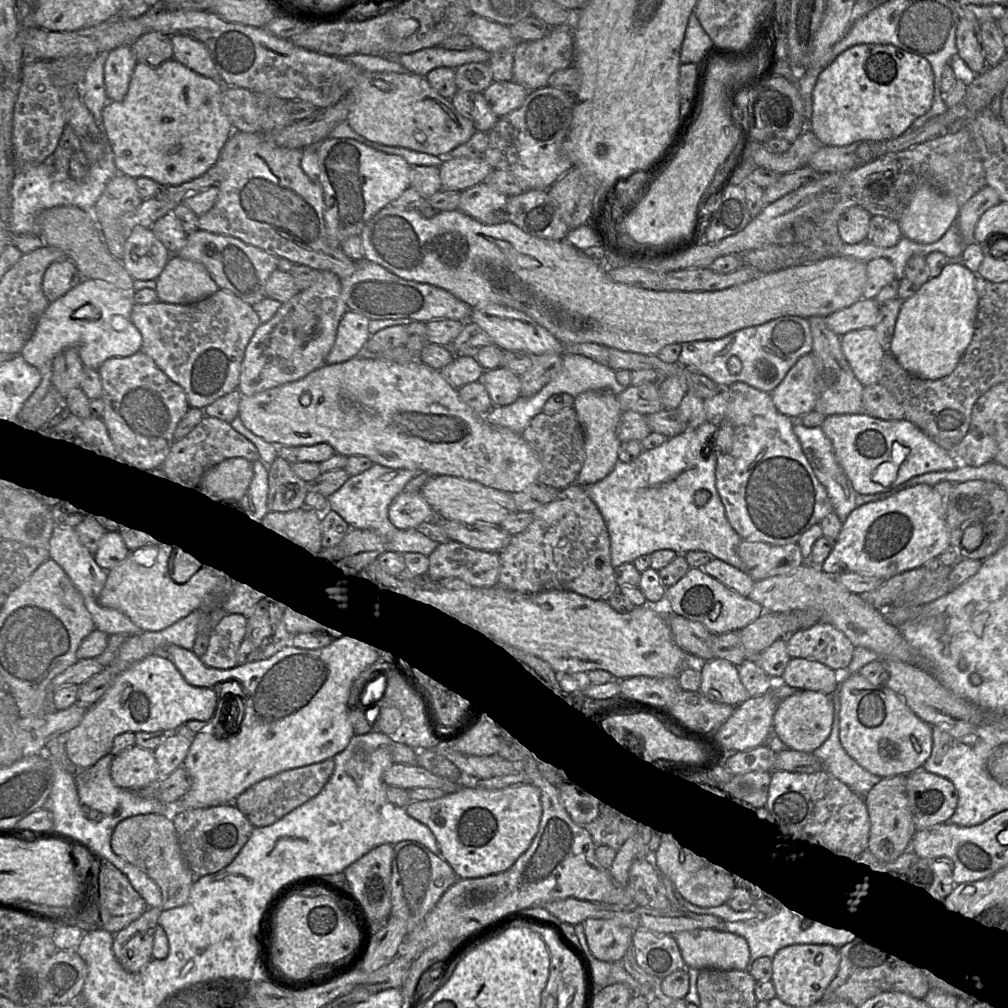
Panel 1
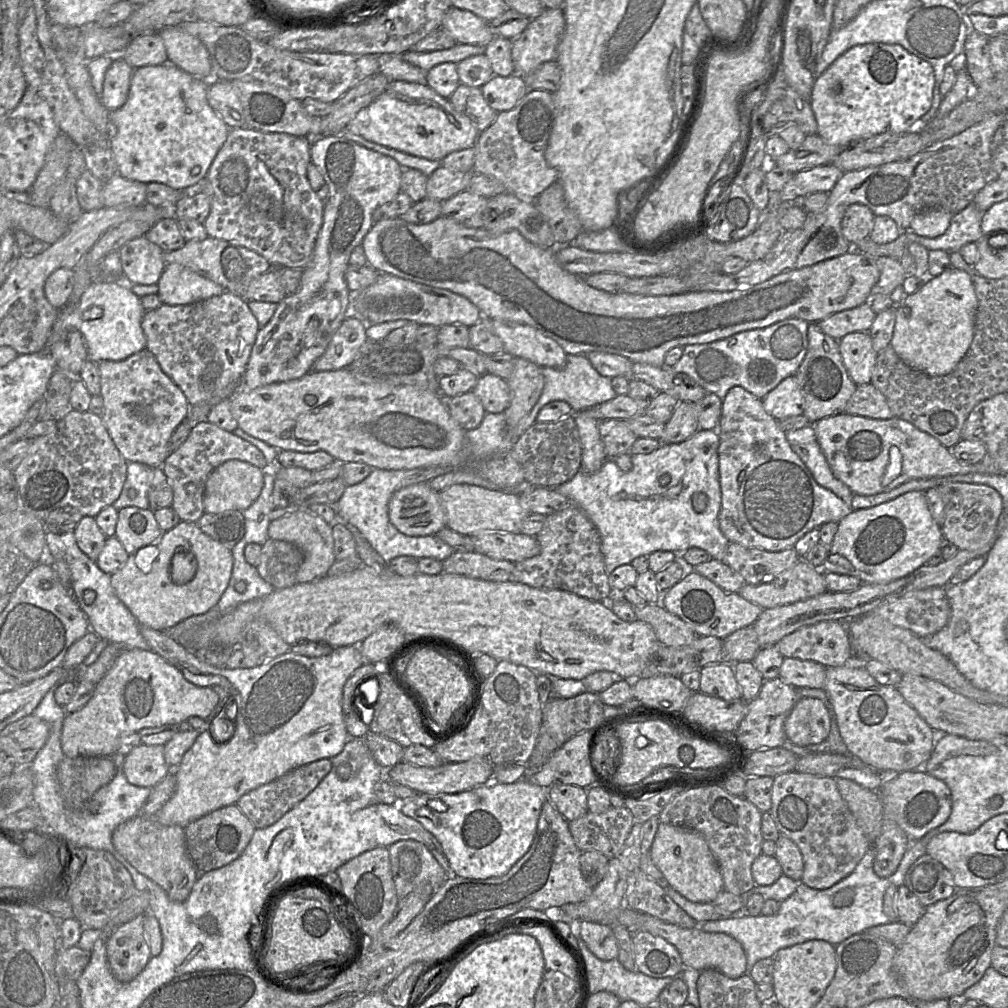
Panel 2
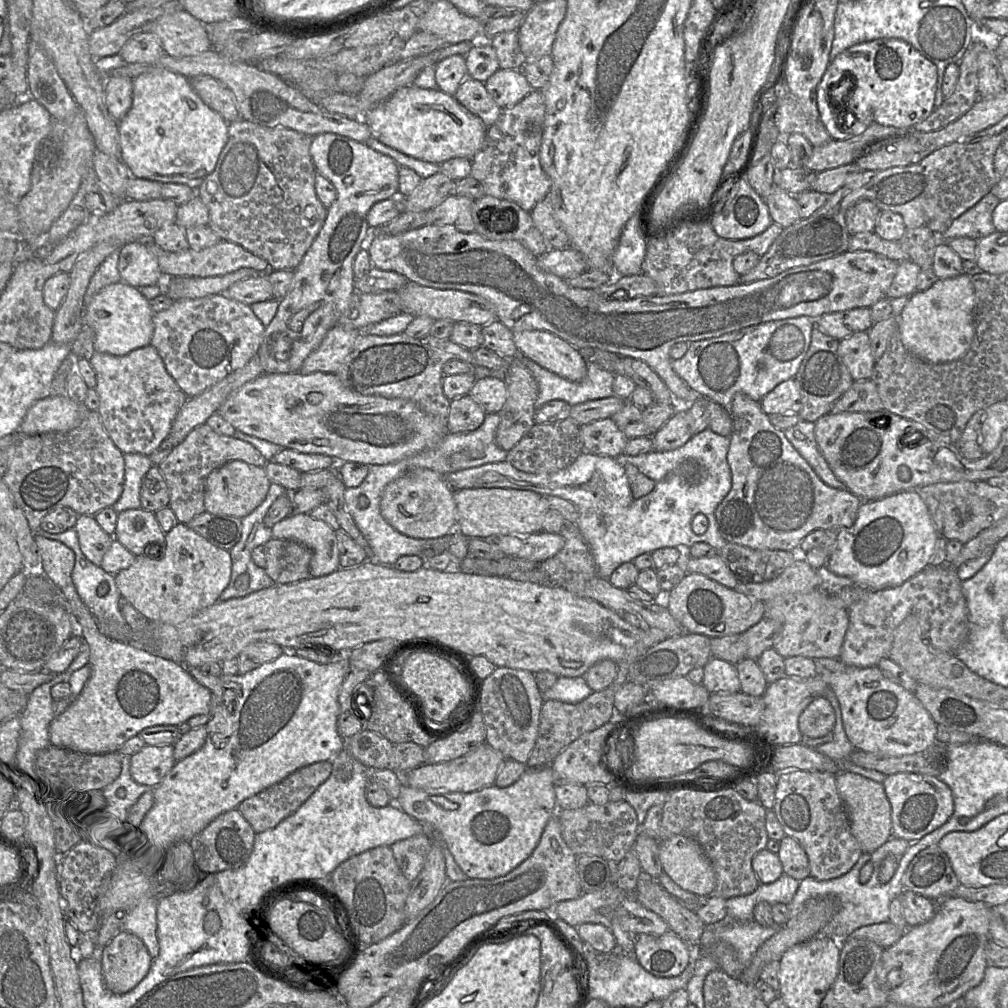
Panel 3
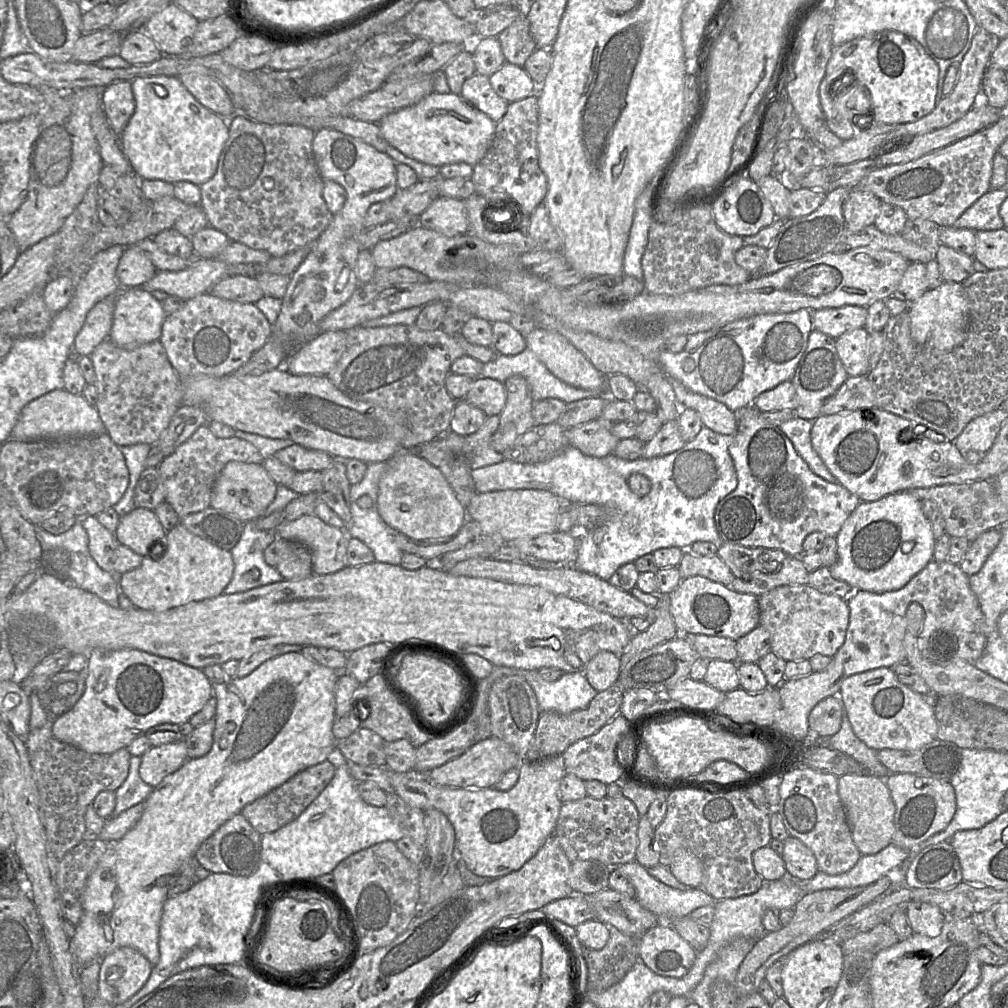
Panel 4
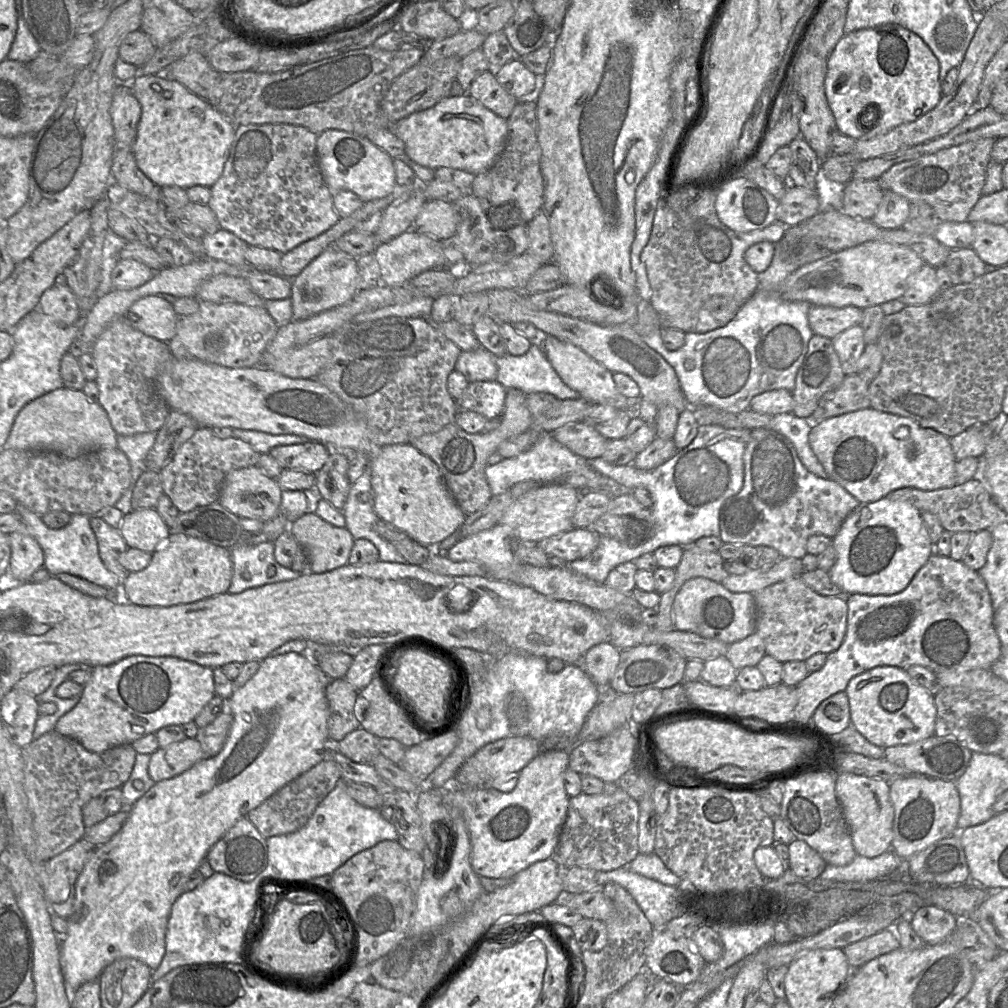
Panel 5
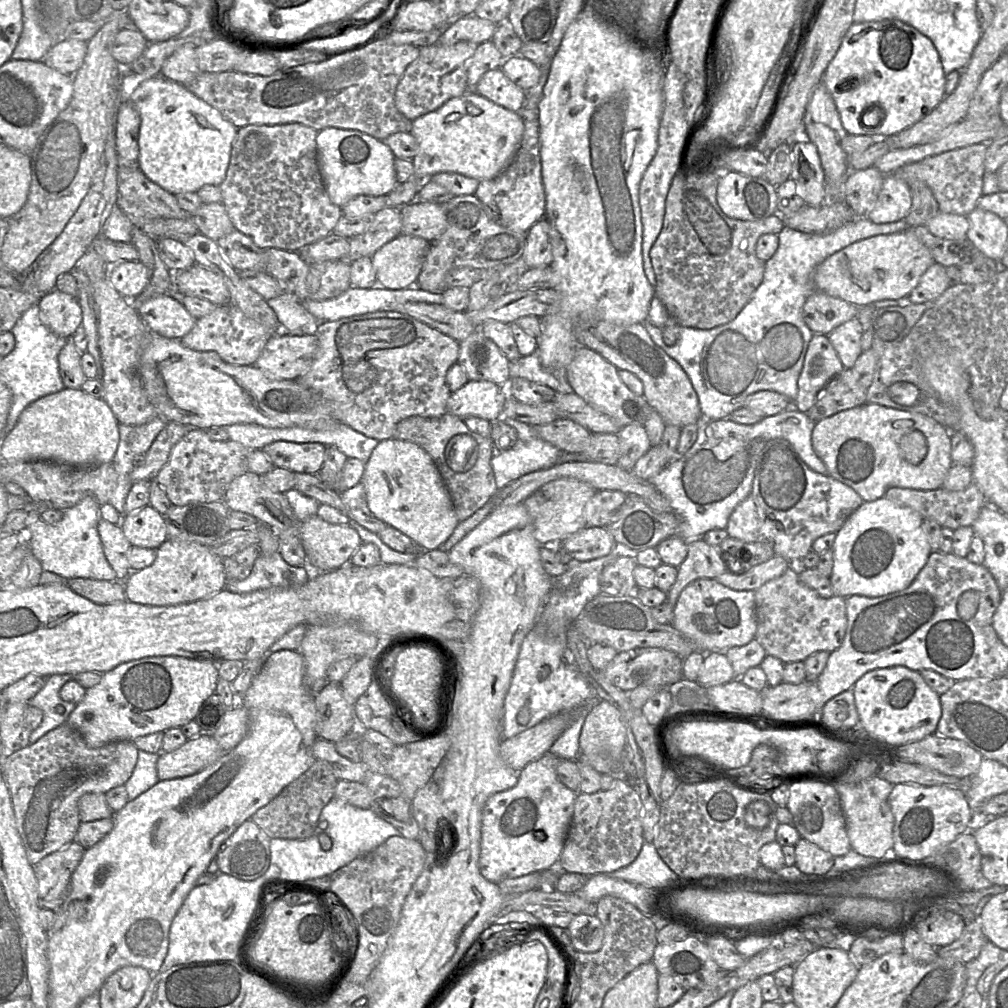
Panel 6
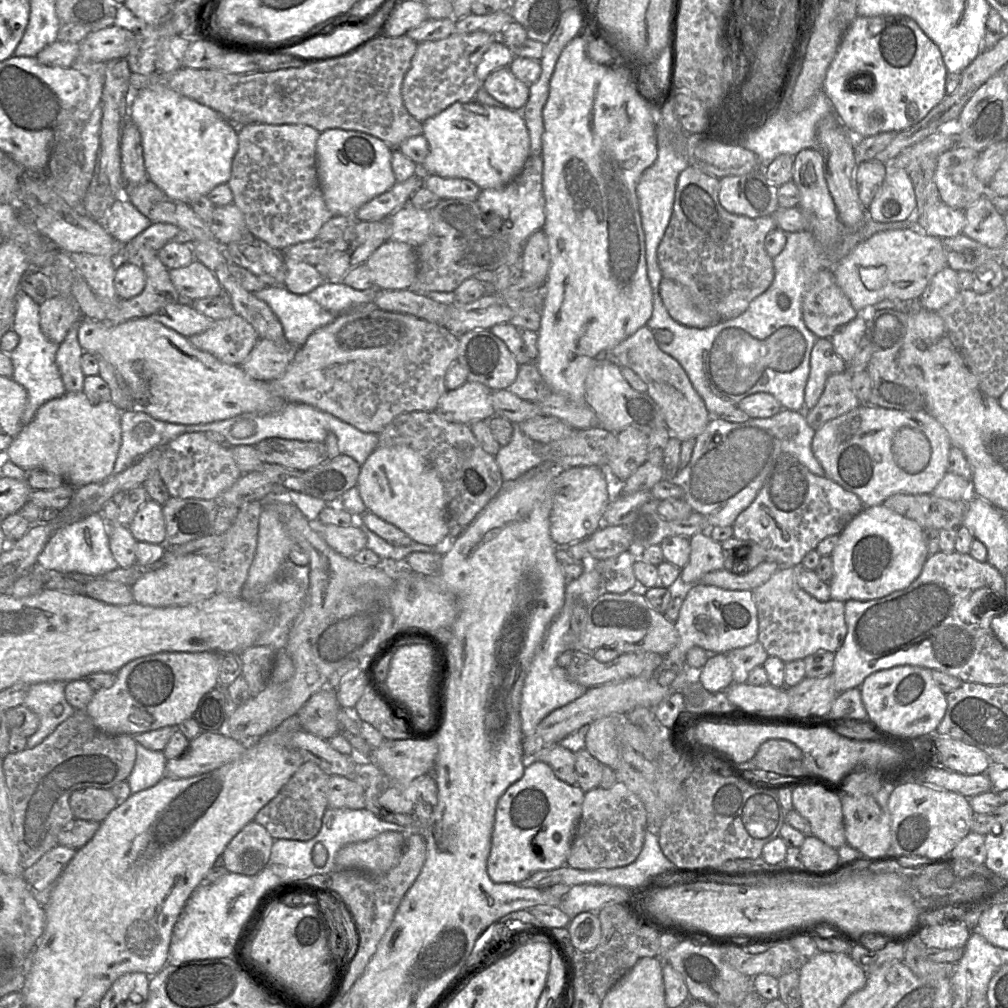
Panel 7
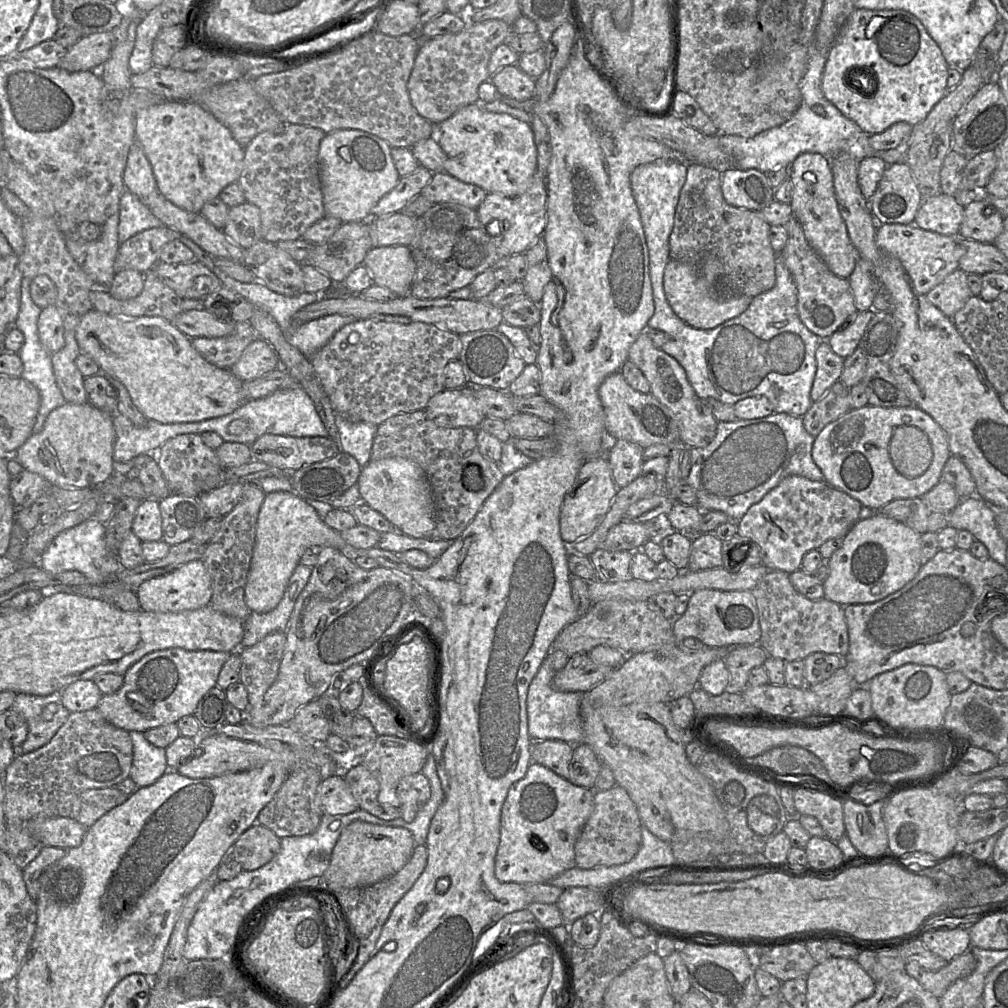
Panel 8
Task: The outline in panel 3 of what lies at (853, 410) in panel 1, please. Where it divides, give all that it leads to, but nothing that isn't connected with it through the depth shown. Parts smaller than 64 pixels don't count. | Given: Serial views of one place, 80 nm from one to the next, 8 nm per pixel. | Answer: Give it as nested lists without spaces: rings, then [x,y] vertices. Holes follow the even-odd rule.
[[[814,323],[809,349],[794,377],[800,393],[802,407],[798,412],[801,420],[815,423],[830,413],[833,404],[854,383],[838,352],[839,340],[823,333]]]

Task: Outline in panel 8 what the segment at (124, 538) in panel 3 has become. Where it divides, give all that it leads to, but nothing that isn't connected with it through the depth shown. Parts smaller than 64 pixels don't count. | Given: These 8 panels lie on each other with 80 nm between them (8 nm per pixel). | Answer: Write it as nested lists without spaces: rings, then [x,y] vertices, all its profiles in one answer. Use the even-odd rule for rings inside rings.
[[[143,500],[137,509],[131,531],[142,541],[159,541],[163,538],[163,520],[159,500]]]

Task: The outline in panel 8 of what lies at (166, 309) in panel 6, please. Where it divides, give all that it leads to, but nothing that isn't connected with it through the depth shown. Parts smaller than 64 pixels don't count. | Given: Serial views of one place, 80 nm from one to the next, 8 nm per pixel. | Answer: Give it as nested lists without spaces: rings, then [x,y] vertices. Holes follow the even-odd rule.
[[[205,309],[183,311],[171,322],[190,339],[224,337],[235,327],[235,323],[220,321]]]

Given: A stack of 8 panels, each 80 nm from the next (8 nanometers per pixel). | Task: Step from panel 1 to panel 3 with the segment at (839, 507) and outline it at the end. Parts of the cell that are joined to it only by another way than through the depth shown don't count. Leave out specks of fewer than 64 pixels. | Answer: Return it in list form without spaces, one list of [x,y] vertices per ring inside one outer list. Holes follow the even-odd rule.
[[[801,420],[798,424],[785,429],[783,432],[825,484],[837,489],[846,489],[844,483],[836,477],[820,452],[814,430],[815,423]]]

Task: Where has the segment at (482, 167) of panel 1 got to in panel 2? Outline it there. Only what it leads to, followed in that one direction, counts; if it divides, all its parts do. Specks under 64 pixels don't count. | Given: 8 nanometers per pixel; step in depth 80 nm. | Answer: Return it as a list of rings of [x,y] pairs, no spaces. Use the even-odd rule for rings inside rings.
[[[440,166],[428,177],[426,184],[426,198],[444,202],[456,194],[466,190],[470,184],[474,171],[455,172]]]

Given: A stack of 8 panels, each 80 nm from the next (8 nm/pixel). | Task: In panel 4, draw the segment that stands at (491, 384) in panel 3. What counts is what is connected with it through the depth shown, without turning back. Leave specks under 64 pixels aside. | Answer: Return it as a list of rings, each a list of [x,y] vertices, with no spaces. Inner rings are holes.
[[[477,377],[474,379],[464,399],[471,405],[482,410],[487,417],[499,415],[505,406],[506,387],[502,382],[496,379]]]

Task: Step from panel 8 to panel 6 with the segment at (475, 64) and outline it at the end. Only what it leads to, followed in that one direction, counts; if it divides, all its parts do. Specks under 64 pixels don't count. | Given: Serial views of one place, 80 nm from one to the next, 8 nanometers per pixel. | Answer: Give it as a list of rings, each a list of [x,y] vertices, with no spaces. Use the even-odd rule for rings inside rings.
[[[462,41],[443,46],[435,43],[420,48],[419,56],[405,69],[395,91],[395,106],[410,120],[415,120],[440,108],[451,98],[464,95],[468,91],[467,69],[469,60],[478,44]]]

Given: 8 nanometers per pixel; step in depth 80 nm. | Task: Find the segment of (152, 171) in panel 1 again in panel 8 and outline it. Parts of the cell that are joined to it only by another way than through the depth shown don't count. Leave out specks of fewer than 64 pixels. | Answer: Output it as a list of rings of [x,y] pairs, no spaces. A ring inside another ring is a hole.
[[[164,100],[140,110],[136,115],[136,143],[148,159],[157,190],[177,207],[192,213],[200,213],[203,205],[218,198],[221,191],[236,183],[244,164],[244,147],[232,136],[230,130],[217,120],[207,109],[195,102]]]

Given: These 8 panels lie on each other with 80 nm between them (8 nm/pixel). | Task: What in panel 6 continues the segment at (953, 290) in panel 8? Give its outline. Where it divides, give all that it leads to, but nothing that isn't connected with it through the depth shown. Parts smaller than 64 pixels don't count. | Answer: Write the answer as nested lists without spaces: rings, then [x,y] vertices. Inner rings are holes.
[[[934,263],[921,276],[917,286],[911,291],[908,300],[914,304],[928,302],[938,298],[950,285],[946,267]]]

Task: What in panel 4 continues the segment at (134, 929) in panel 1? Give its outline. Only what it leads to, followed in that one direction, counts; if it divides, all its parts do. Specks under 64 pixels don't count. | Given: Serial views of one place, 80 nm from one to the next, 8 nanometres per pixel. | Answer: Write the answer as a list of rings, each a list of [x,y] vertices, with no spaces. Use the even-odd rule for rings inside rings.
[[[120,947],[103,957],[98,982],[99,996],[118,1005],[137,993],[148,980],[153,965],[138,950]]]

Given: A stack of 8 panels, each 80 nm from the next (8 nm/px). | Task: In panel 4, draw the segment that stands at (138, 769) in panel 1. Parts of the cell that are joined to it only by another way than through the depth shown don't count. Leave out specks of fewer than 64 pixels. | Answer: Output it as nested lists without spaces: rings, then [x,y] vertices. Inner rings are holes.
[[[184,739],[152,746],[141,756],[139,775],[146,784],[154,788],[166,776],[177,771],[188,759]]]

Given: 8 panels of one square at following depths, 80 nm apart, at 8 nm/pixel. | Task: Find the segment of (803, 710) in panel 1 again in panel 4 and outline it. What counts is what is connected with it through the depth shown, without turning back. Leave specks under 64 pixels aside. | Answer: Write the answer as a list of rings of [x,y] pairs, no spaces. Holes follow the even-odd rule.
[[[839,695],[823,699],[808,716],[808,727],[814,736],[833,736],[842,722],[844,705]]]

